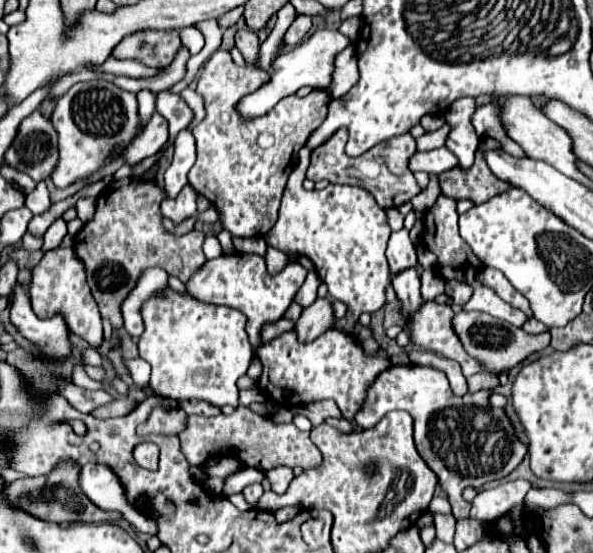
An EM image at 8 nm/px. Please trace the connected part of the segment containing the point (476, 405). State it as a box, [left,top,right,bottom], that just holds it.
[354,366,526,518]

